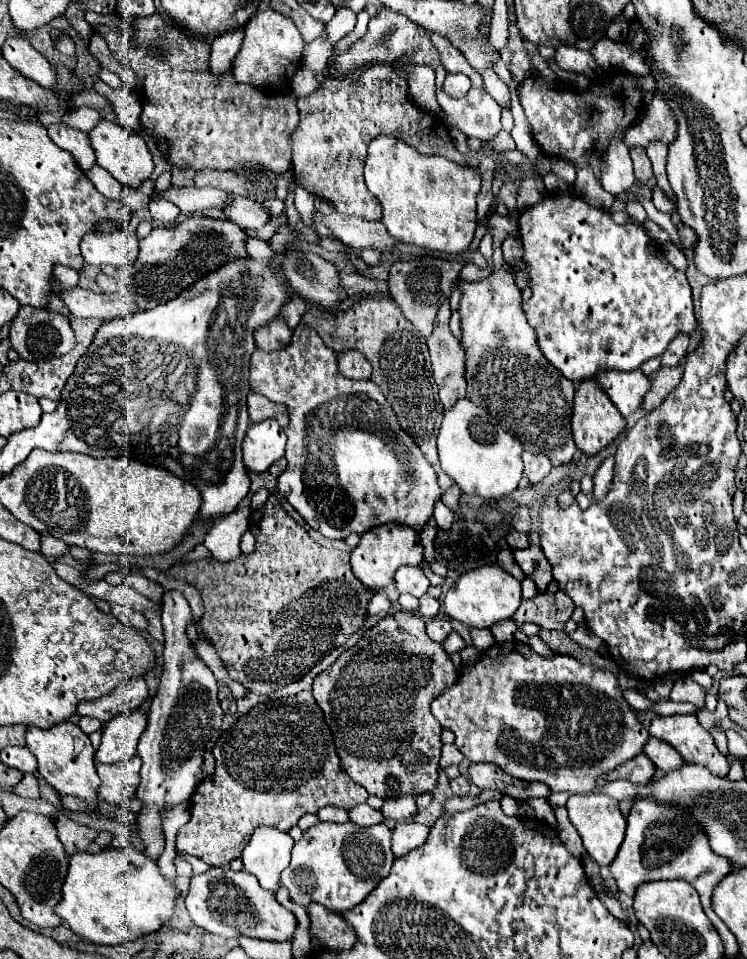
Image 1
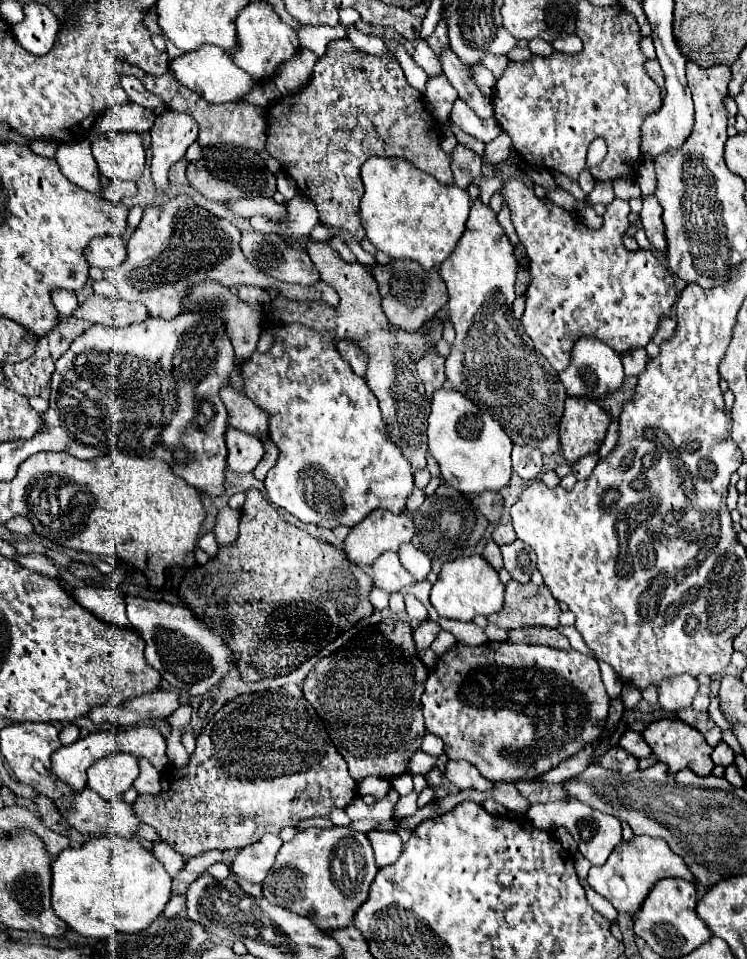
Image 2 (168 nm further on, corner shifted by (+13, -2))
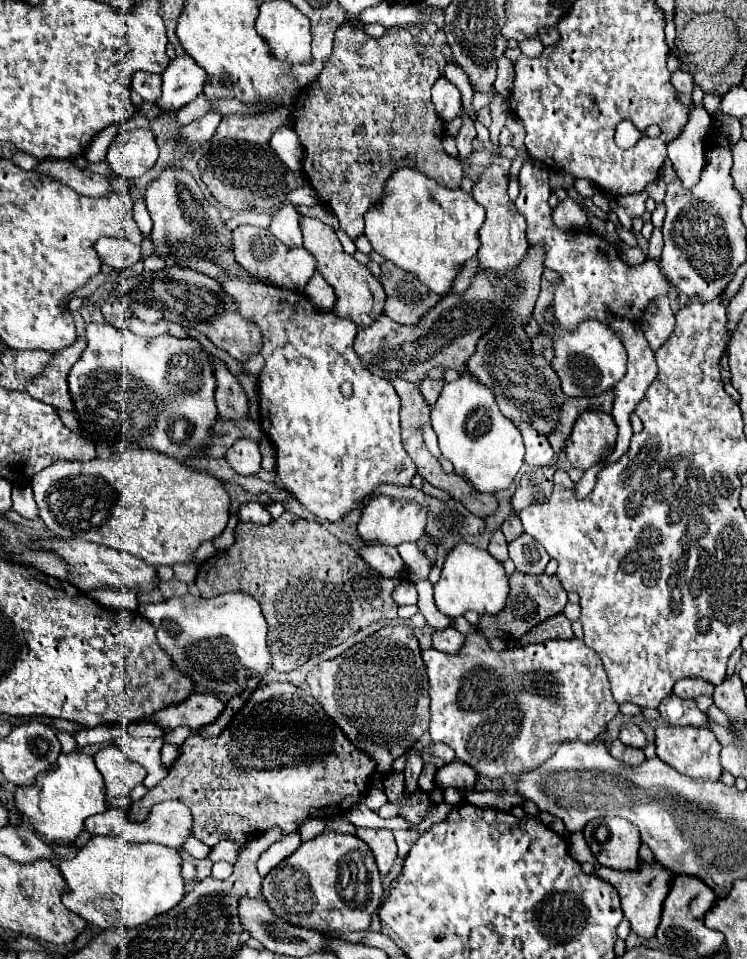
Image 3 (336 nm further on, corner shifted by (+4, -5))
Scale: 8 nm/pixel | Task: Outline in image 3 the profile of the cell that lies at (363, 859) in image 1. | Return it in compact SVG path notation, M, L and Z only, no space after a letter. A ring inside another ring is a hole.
M323 830L313 840L303 842L291 856L279 862L261 882L263 898L267 900L273 914L293 926L317 930L317 932L365 932L371 926L371 916L377 910L377 900L383 896L381 874L377 870L373 852L365 842L357 840L353 834L341 834L333 830Z

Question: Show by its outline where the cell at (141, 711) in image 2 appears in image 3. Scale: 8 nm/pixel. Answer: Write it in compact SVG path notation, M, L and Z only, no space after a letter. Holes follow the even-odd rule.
M197 692L189 696L185 702L159 710L157 714L151 716L151 722L165 728L189 726L191 730L197 730L199 726L213 724L223 710L225 710L225 702L217 694Z

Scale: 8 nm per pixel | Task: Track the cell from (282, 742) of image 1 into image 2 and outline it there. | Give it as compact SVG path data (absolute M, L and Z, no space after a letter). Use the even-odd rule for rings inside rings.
M298 685L276 691L240 695L228 701L198 733L196 751L188 767L162 771L162 795L138 797L134 809L142 823L152 825L156 833L176 853L196 857L208 851L240 849L254 843L264 833L278 835L282 827L296 825L308 817L328 817L332 807L348 807L354 799L356 783L344 767L342 755L332 747L328 733L314 707L304 699Z

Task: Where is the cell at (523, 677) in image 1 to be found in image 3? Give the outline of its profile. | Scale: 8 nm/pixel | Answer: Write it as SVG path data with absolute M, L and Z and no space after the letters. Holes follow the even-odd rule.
M473 632L467 634L465 646L459 654L443 654L435 648L427 648L421 650L421 658L429 676L431 740L451 746L461 762L491 778L519 774L523 770L541 766L545 758L555 754L561 742L573 738L579 738L581 742L593 742L605 730L607 722L619 712L619 704L611 694L607 674L601 666L601 658L579 638L547 640L541 644L493 652L489 642ZM511 714L519 714L521 722L515 722Z

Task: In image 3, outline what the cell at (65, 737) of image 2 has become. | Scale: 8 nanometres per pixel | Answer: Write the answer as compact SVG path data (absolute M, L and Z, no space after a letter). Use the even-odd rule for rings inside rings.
M57 732L57 738L61 742L61 752L63 754L69 754L69 752L73 752L77 748L77 742L69 732Z

